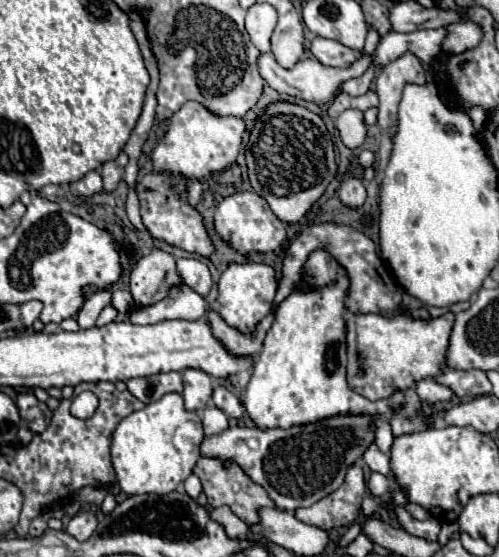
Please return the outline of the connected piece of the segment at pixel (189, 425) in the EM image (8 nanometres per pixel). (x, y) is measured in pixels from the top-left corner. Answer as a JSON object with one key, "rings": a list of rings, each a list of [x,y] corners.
{"rings":[[[166,393],[142,411],[122,419],[114,429],[110,453],[118,485],[126,495],[166,495],[176,491],[176,487],[192,473],[200,457],[202,441],[204,431],[200,417],[194,411],[184,409],[184,401],[178,393]]]}

